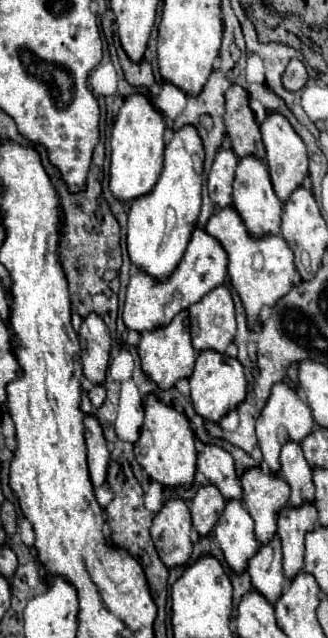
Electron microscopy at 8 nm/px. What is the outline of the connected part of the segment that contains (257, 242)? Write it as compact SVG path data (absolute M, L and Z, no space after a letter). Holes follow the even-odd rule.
M230 205L230 207L220 207L218 213L214 213L206 225L206 231L216 237L222 247L228 253L228 273L230 273L230 283L234 285L234 289L238 291L246 313L248 313L248 327L256 327L260 323L258 313L264 305L272 307L282 295L286 295L294 283L294 275L296 275L296 265L294 265L294 253L290 249L290 245L286 243L286 239L282 239L280 235L264 235L264 237L252 237L242 221L242 217L238 215L238 211ZM256 253L264 255L264 269L256 271L252 267L252 257Z

